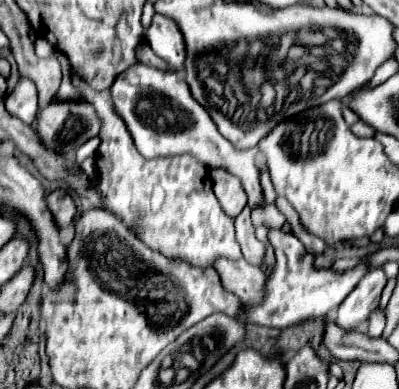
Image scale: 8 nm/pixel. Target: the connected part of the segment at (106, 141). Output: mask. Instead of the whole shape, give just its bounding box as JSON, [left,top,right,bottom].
[72,72,242,266]

